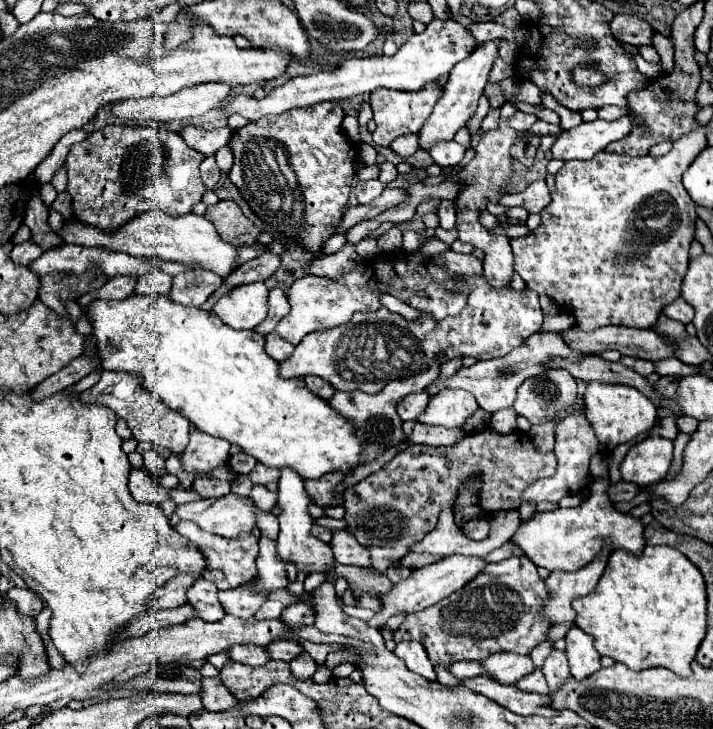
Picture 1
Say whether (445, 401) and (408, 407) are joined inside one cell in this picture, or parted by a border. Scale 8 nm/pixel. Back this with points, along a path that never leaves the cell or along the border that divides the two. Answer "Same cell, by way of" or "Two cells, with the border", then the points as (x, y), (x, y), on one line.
Two cells, with the border (416, 420), (427, 410), (430, 396)

